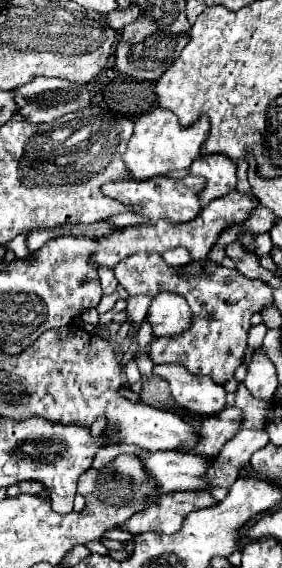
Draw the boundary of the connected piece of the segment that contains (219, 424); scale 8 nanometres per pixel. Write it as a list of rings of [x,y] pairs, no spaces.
[[[235,406],[223,408],[219,414],[213,416],[205,416],[205,420],[199,422],[195,444],[191,448],[181,448],[181,452],[195,452],[203,458],[215,456],[221,450],[221,446],[239,432],[241,420],[243,412]]]

